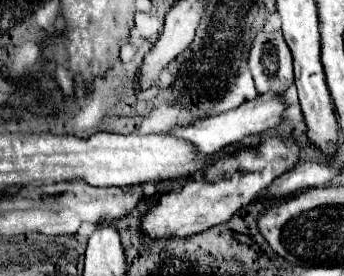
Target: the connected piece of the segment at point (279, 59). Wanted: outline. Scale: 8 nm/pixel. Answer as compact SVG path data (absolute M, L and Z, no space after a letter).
M259 30L247 58L259 94L283 94L293 84L291 52L281 32Z

